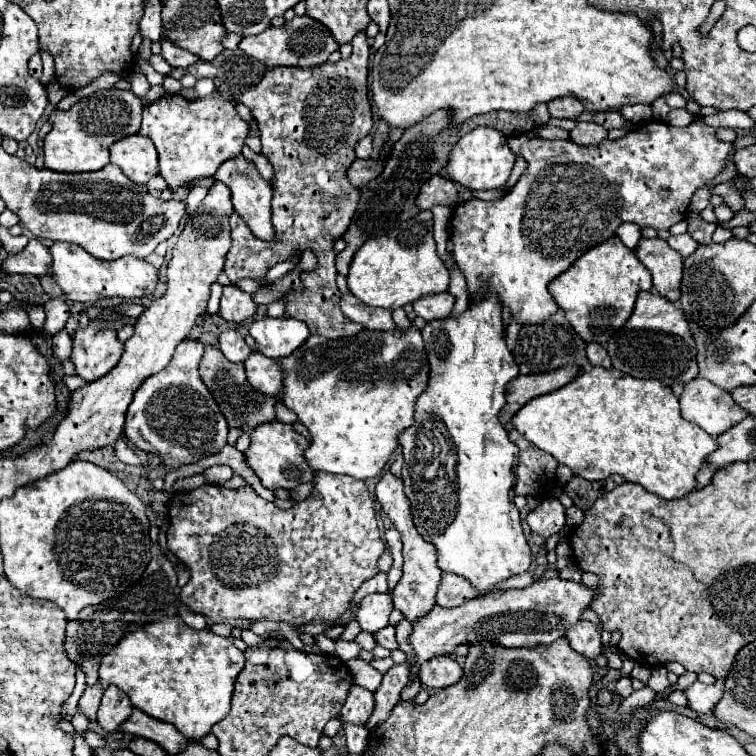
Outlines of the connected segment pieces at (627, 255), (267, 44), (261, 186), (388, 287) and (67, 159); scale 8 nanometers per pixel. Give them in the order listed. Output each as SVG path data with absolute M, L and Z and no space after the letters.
M614 235L610 241L602 241L600 245L588 249L576 265L552 279L548 289L580 339L604 345L632 315L636 295L652 289L652 279L648 269L636 259L634 251Z
M308 15L294 17L286 21L282 27L268 27L264 33L254 37L244 37L238 43L238 49L242 49L246 55L254 57L256 61L264 63L268 69L272 67L316 67L324 61L328 61L328 55L338 51L340 45L336 45L334 37L330 37L328 29L324 25L312 21Z
M242 155L240 157L232 157L228 161L224 161L218 171L214 173L214 179L226 183L232 191L232 203L234 203L234 209L236 213L248 223L248 227L252 229L252 233L264 241L272 241L272 213L270 213L270 201L272 201L272 187L268 181L264 181L260 177L260 173L256 171L256 167L244 159Z
M420 211L404 225L392 229L388 235L366 241L354 255L348 273L348 289L354 297L370 307L398 309L406 303L432 293L448 291L448 271L436 253L432 237L432 213Z
M104 89L82 97L70 111L52 113L52 131L44 137L44 167L58 173L98 171L110 163L108 147L128 135L138 133L142 121L142 99L132 91Z

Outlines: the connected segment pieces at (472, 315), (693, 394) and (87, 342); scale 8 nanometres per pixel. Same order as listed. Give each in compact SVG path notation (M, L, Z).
M488 293L482 301L474 301L468 305L468 309L462 315L450 315L444 319L434 319L430 323L426 323L426 327L422 329L422 337L426 343L426 353L428 353L428 361L430 361L430 385L428 389L418 397L416 401L416 415L414 415L414 425L410 429L406 429L404 433L400 433L400 445L402 445L402 455L404 455L404 465L402 465L402 481L404 481L404 493L410 501L410 511L412 511L412 521L418 529L418 533L436 547L438 553L438 567L446 573L456 573L462 575L464 579L468 579L476 589L480 591L488 591L490 587L494 587L496 583L512 577L512 575L520 575L524 571L528 571L530 567L530 547L528 541L522 533L522 523L520 523L520 511L514 505L514 485L516 485L516 465L518 465L518 447L508 439L508 433L504 431L504 427L498 421L498 411L504 407L506 399L506 385L508 381L512 381L518 375L518 365L512 357L512 353L508 351L508 345L504 341L504 319L502 319L502 305L496 293Z
M702 377L684 383L684 391L678 399L682 417L690 423L696 423L712 437L722 435L748 415L740 405L732 401L728 391Z
M90 321L88 329L78 329L72 343L72 363L76 367L76 375L88 383L104 377L112 367L116 367L124 351L124 343L116 339L116 331L102 331L96 321Z

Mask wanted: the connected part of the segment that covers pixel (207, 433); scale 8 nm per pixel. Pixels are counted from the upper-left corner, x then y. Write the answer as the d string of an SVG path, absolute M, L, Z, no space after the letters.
M180 341L168 367L150 375L138 387L126 413L126 439L140 451L156 453L172 469L204 459L210 453L208 449L222 449L226 445L228 423L198 373L202 355L204 345L200 341Z

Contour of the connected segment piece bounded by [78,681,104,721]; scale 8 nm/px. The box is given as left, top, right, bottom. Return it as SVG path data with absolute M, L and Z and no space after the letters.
M100 681L92 687L86 687L86 691L82 693L80 697L80 703L78 707L84 711L84 715L90 719L90 721L96 721L96 711L100 707L100 699L104 695L104 687L100 685Z

